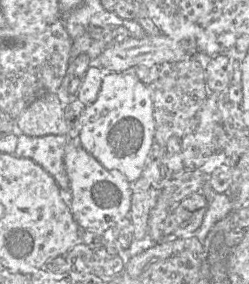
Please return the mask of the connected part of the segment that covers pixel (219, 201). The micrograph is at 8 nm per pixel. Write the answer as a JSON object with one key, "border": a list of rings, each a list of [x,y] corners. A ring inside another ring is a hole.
{"border":[[[209,179],[204,183],[200,192],[207,199],[208,206],[202,224],[195,232],[195,236],[200,241],[204,241],[212,227],[232,211],[232,202],[226,192],[215,192]]]}

